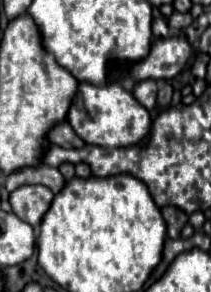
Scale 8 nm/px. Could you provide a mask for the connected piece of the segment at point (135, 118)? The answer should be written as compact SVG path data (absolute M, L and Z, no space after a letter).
M89 82L79 84L67 120L77 132L77 136L83 138L87 144L105 146L105 148L135 146L147 136L151 128L149 112L121 84L109 84L109 86L93 86Z

